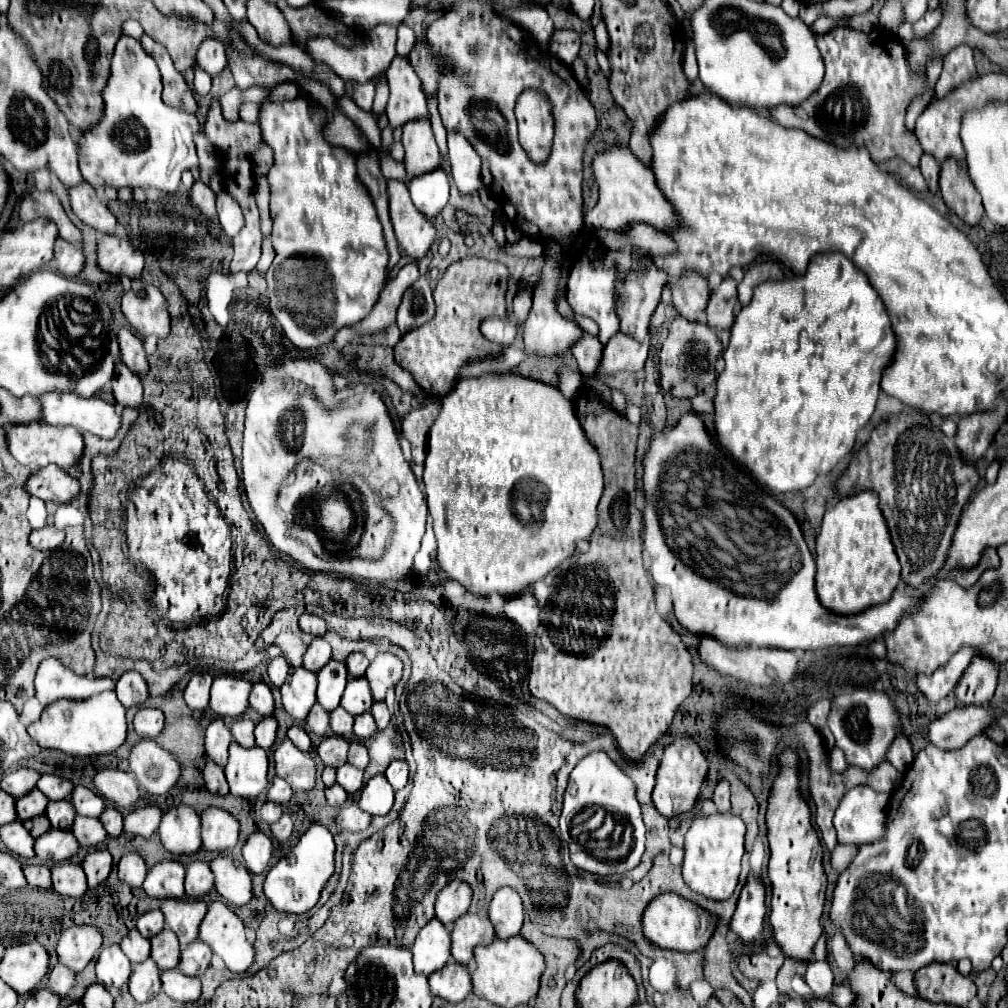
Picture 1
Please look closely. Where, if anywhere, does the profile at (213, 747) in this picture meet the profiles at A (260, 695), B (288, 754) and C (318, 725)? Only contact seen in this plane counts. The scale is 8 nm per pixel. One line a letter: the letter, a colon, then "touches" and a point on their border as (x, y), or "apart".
A: apart
B: apart
C: apart

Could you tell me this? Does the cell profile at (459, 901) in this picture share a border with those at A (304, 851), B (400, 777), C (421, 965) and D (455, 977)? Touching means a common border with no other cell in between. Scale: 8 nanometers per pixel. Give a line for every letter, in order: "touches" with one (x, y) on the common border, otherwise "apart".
A: apart
B: apart
C: touches (443, 923)
D: apart

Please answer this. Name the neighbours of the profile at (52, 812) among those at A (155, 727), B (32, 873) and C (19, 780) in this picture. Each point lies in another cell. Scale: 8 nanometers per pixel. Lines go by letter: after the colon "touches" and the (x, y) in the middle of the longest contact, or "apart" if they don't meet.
A: apart
B: apart
C: apart

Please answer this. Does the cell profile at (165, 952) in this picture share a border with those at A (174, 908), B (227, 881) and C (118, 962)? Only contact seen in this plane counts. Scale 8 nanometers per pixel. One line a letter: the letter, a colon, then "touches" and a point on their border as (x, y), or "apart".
A: touches (175, 934)
B: apart
C: apart

